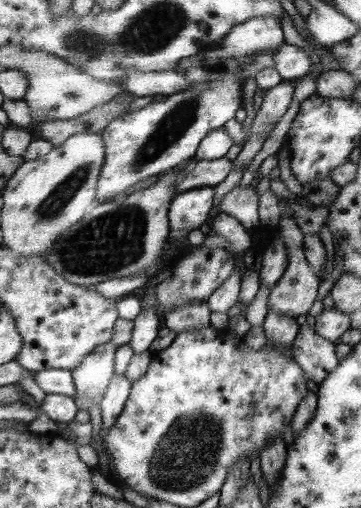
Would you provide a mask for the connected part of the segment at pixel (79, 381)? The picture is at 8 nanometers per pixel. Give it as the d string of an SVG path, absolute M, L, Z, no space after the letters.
M108 341L92 351L72 371L71 377L75 394L73 400L80 411L87 411L102 399L110 378L114 374L113 358L116 346Z

